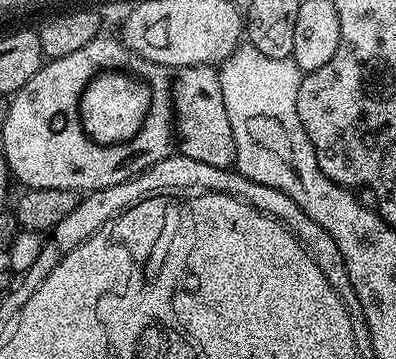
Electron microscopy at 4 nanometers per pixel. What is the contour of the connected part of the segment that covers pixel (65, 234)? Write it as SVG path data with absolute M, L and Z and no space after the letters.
M177 151L170 157L152 163L136 176L129 177L124 183L116 183L112 187L95 189L93 193L85 194L79 200L78 205L72 207L72 211L68 211L68 215L64 215L64 219L60 219L60 223L54 225L53 236L58 236L60 240L67 241L67 246L73 247L79 241L85 241L87 237L100 231L100 227L109 225L110 220L114 217L133 210L134 204L143 201L145 197L170 195L175 191L227 193L256 207L256 211L269 217L275 217L302 244L304 251L308 251L312 263L316 263L316 267L320 267L320 271L324 275L324 279L328 279L329 289L336 291L336 295L340 295L342 302L348 303L348 307L352 307L352 315L361 311L360 299L356 299L348 269L344 267L344 257L340 255L336 241L332 239L332 235L328 235L328 231L324 231L324 227L320 227L320 223L316 223L316 219L304 215L304 211L292 199L288 199L288 195L284 195L284 191L276 191L276 187L264 187L264 183L252 183L252 179L240 175L233 168L212 167L212 163L200 163L196 159L188 159L188 155Z

